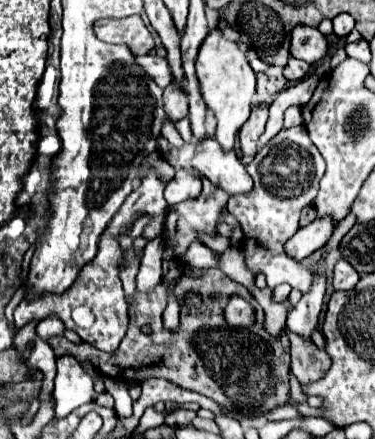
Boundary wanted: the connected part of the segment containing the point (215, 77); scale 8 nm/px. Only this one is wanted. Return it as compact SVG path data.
M219 22L207 34L207 38L203 40L199 48L195 68L197 68L197 78L201 84L203 100L207 108L215 112L215 118L217 118L215 138L221 144L221 148L229 152L235 146L235 136L239 128L243 126L243 122L249 118L249 112L251 112L251 100L255 92L255 72L249 66L247 54L239 48L235 40L225 40L223 30L225 30L225 24Z

